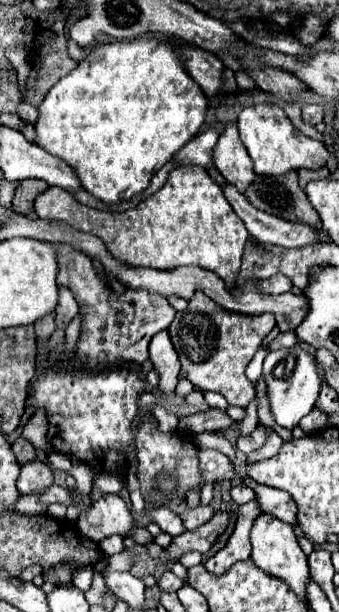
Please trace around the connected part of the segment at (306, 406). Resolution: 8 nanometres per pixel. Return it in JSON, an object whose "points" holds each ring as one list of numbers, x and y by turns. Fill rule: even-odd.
{"points":[[299,346,269,352,265,362,263,362,263,378,267,384,267,396,269,396,273,420,277,422,277,426,293,430,299,424,299,420,313,410,315,400,317,400,319,390,321,390,321,376,317,374,313,356,303,352],[277,366,283,368,283,374,279,378,275,374]]}

